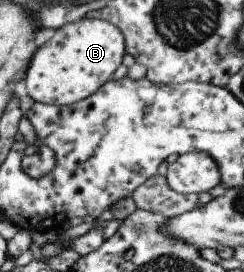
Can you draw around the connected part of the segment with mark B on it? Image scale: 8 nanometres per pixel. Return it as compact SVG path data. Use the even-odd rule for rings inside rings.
M87 16L66 24L34 54L24 78L26 92L37 103L74 105L109 82L126 53L126 37L115 23Z

